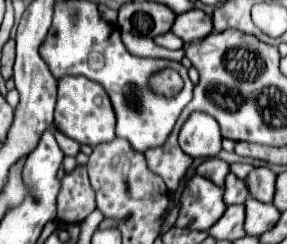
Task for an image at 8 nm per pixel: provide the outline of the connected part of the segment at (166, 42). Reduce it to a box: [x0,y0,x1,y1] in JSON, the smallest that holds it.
[153,31,183,49]

